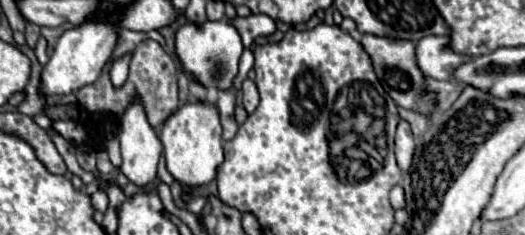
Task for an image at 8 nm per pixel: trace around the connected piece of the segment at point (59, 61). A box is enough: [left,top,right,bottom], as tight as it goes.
[39,22,117,96]

